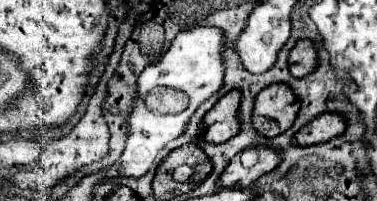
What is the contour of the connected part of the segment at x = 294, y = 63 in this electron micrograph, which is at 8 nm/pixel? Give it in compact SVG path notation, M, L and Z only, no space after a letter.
M299 39L289 53L289 71L293 77L303 77L317 67L317 55L309 39Z

